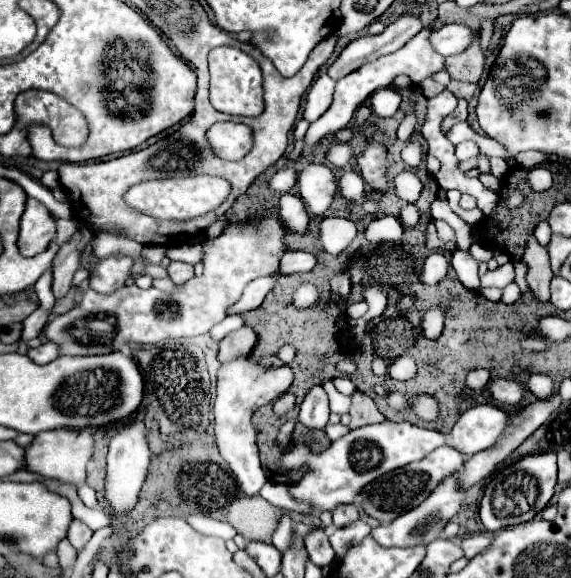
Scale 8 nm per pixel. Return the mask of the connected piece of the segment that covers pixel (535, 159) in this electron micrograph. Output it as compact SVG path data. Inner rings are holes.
M527 151L527 153L519 153L515 157L519 161L519 165L531 169L533 165L541 165L541 163L547 163L547 155L541 153L541 151Z

